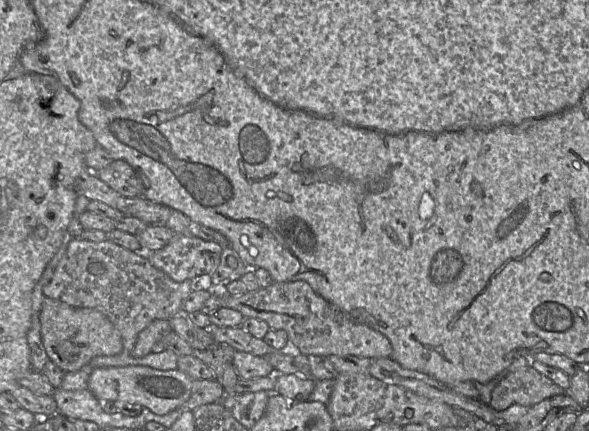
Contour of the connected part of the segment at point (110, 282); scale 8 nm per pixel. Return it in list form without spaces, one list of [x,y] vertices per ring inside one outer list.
[[[74,238],[69,242],[52,279],[44,286],[43,293],[45,297],[72,307],[92,308],[103,313],[121,334],[123,350],[120,354],[131,354],[139,333],[154,320],[170,320],[178,313],[183,313],[184,300],[195,289],[195,285],[199,284],[200,282],[192,280],[174,281],[153,266],[144,252],[134,252],[109,240],[93,242]]]

